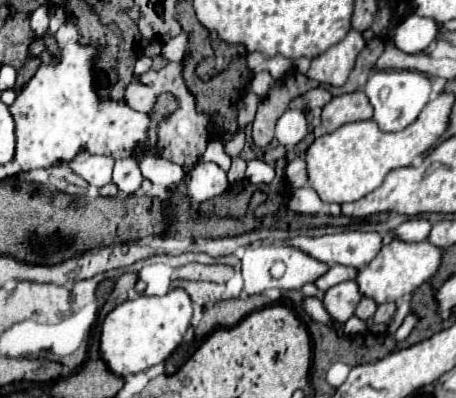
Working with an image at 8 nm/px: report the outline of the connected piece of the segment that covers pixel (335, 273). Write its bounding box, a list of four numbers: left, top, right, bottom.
[313,265,357,291]

